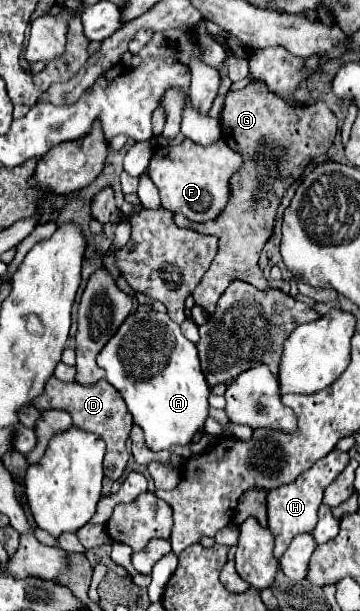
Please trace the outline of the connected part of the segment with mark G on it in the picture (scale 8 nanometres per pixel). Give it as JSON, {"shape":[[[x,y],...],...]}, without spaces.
{"shape":[[[252,81],[244,89],[228,91],[222,109],[222,135],[224,141],[244,157],[240,173],[232,177],[232,201],[220,217],[206,223],[192,223],[184,215],[174,215],[178,227],[218,237],[218,255],[192,293],[198,305],[214,313],[216,301],[232,279],[248,281],[258,289],[268,287],[268,281],[258,267],[258,257],[272,233],[272,221],[276,215],[274,207],[286,187],[302,175],[304,167],[330,149],[336,133],[336,117],[326,103],[316,101],[308,107],[290,107],[280,95],[268,91],[262,81]]]}

